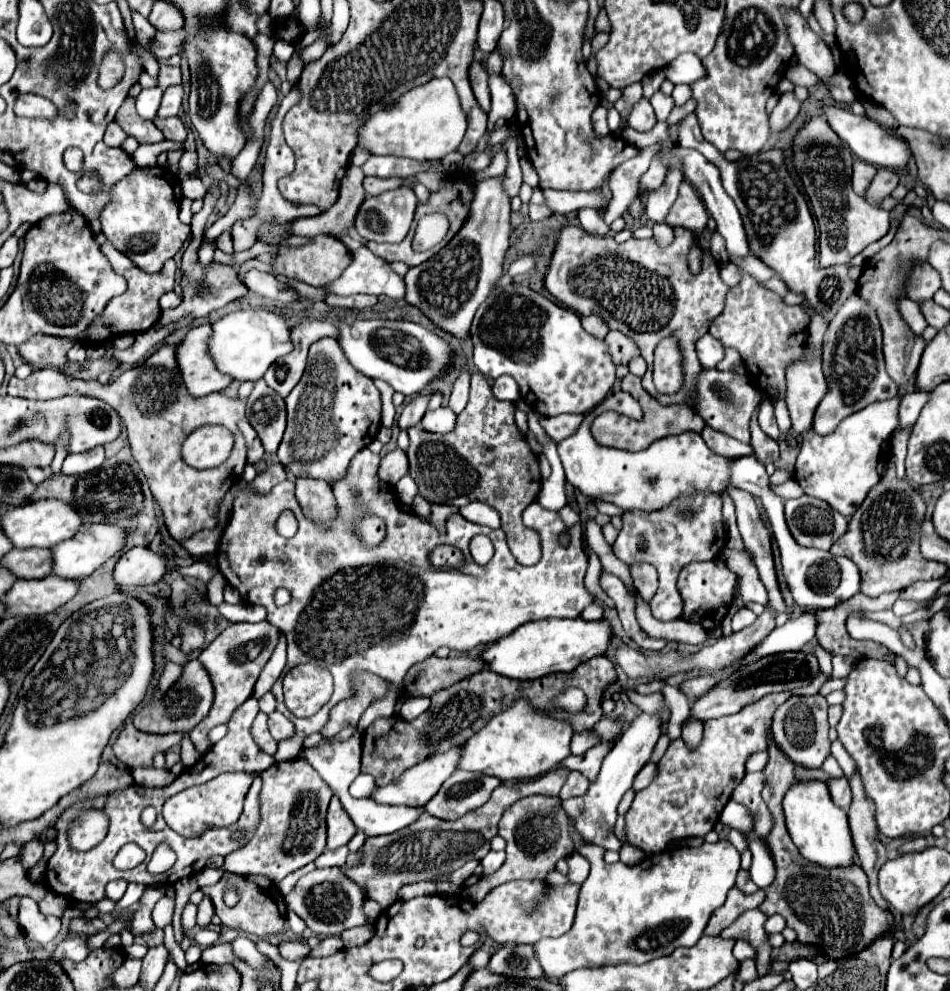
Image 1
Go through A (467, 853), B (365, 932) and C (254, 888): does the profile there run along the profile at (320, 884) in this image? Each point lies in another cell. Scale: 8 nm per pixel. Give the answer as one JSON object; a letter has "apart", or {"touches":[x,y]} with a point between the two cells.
{"A":{"touches":[353,882]},"B":{"touches":[354,926]},"C":{"touches":[285,903]}}

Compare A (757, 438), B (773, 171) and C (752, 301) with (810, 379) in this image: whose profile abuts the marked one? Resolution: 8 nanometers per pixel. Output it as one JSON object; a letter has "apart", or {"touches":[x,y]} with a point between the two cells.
{"A":"apart","B":{"touches":[820,317]},"C":{"touches":[797,358]}}

